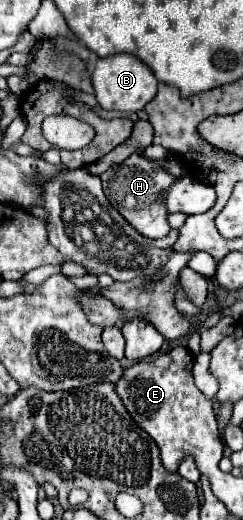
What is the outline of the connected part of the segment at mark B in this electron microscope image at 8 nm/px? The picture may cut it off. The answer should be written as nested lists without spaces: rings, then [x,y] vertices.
[[[115,54],[109,58],[99,58],[91,74],[91,84],[95,88],[95,98],[103,110],[119,112],[139,112],[143,110],[157,94],[157,80],[147,66],[131,54]]]

